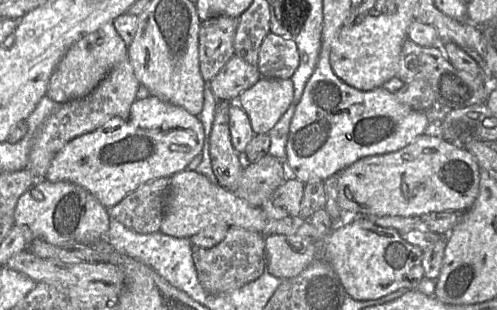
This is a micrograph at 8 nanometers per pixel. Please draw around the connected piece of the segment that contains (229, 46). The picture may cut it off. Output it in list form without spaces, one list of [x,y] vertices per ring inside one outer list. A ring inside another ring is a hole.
[[[217,16],[201,22],[199,33],[200,72],[210,82],[234,56],[238,19]]]

